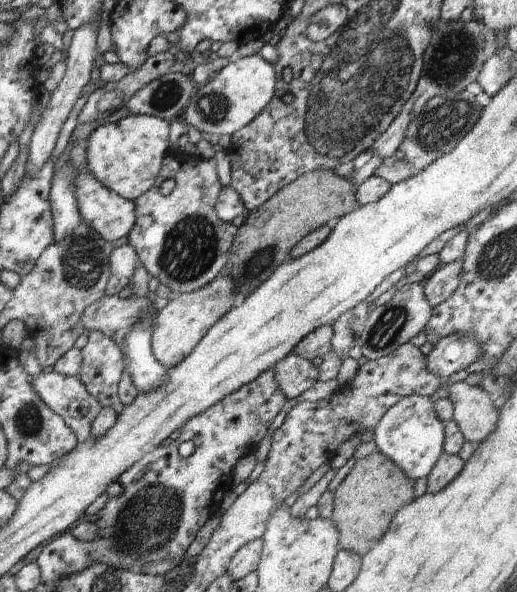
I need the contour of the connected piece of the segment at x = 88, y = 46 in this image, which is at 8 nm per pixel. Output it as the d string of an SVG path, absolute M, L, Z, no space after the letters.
M100 20L94 24L84 25L76 29L74 33L72 44L68 49L68 58L66 59L66 74L62 81L58 83L58 87L52 91L48 106L39 119L40 123L35 125L34 134L28 147L29 155L27 169L25 170L26 174L31 174L44 166L44 163L48 160L48 157L52 154L56 146L64 123L71 115L79 98L83 95L82 90L88 85L91 75L95 72L93 62L94 57L98 55L96 46L97 33L100 26L99 22Z

